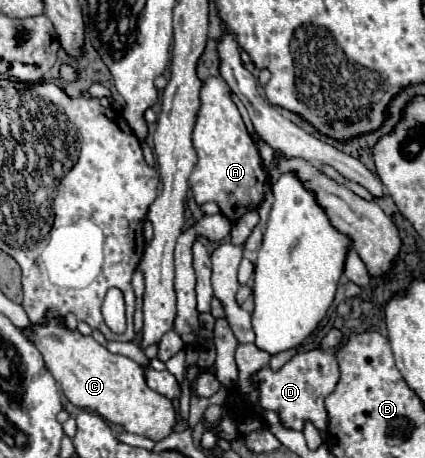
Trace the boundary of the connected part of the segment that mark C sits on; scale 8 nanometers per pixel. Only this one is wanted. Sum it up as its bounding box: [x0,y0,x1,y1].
[22,316,176,442]

